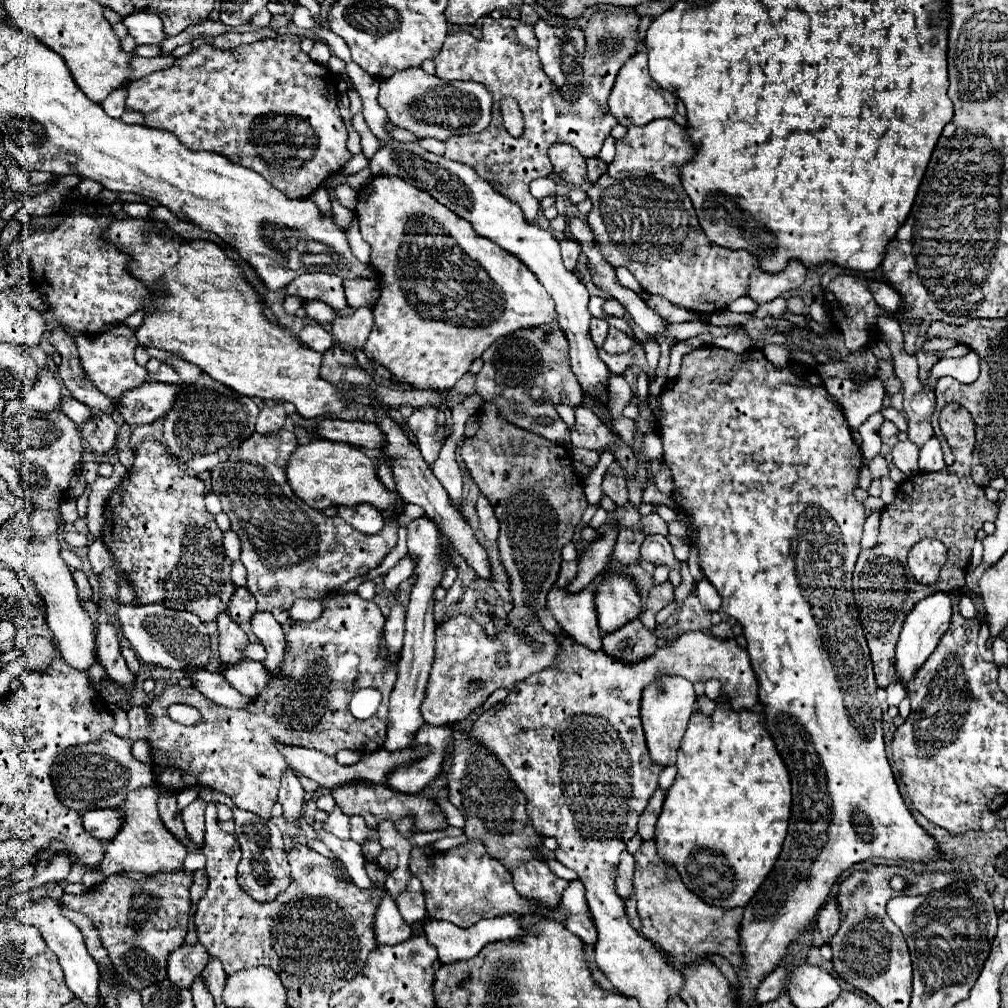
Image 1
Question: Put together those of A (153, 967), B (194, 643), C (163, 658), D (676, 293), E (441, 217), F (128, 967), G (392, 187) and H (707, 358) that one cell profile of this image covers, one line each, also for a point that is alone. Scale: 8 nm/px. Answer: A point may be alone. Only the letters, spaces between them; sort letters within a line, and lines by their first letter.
A F
B C
D
E G
H

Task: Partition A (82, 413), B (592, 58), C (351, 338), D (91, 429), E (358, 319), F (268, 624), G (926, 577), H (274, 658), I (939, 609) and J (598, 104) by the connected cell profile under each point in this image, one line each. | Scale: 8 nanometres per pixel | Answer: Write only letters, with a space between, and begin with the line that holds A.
A
B J
C E
D
F H
G
I

